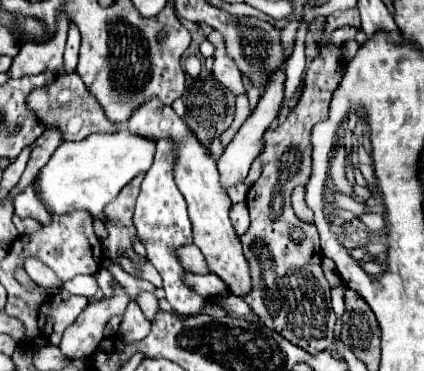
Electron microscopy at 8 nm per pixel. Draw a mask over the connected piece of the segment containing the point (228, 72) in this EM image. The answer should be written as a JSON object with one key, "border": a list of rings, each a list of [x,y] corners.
{"border":[[[213,30],[207,39],[215,46],[215,64],[213,64],[213,76],[225,86],[229,88],[233,94],[243,94],[245,86],[241,80],[241,72],[237,68],[237,64],[231,60],[231,56],[227,56],[225,50],[225,40],[223,36],[216,30]]]}

